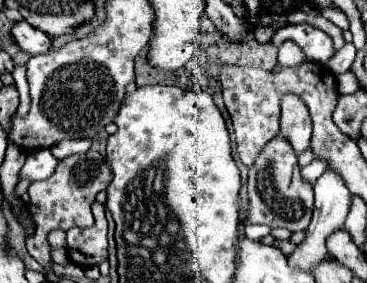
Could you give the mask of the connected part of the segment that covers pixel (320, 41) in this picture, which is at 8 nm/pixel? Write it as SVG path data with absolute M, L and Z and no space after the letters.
M297 24L297 26L285 26L279 28L271 40L273 46L281 46L285 40L293 40L311 62L323 62L329 64L329 60L335 54L333 40L329 34L325 34L319 28L313 28L311 24Z

